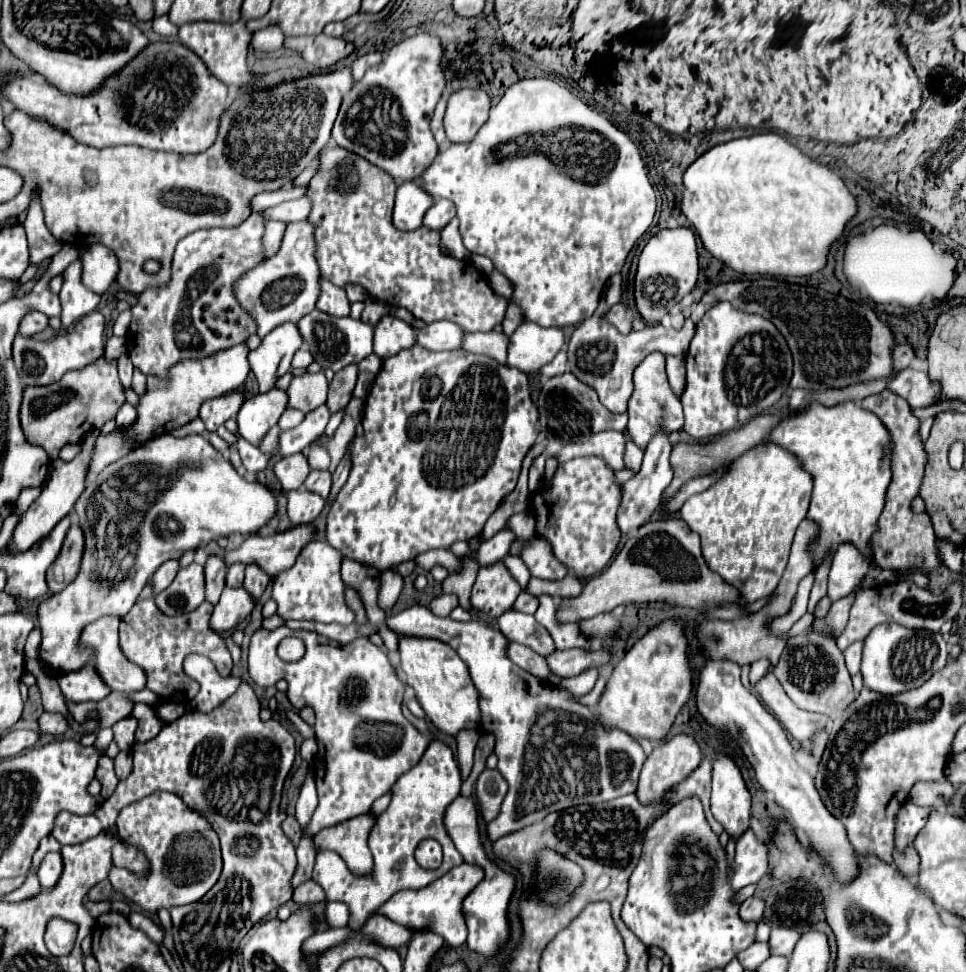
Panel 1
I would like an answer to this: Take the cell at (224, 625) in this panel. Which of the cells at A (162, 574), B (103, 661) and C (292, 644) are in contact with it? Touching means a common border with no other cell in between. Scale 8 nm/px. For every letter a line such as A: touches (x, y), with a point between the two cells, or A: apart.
A: apart
B: apart
C: apart

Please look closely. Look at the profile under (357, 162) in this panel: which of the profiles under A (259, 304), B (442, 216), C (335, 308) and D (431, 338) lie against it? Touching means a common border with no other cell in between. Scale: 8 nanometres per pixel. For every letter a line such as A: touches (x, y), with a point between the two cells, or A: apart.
A: touches (315, 246)
B: touches (430, 228)
C: touches (331, 282)
D: touches (445, 319)

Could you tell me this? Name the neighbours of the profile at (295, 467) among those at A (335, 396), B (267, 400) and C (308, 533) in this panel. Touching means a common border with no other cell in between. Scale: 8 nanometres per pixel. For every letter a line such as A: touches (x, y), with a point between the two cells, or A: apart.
A: apart
B: apart
C: apart

